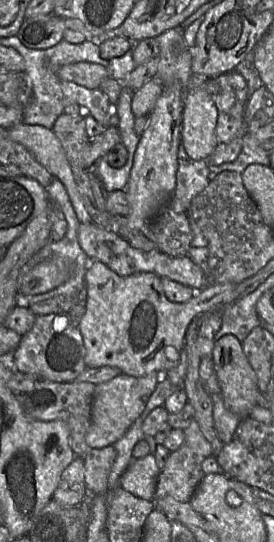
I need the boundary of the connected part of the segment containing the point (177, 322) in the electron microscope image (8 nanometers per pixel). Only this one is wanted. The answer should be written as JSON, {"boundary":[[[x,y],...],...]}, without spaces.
{"boundary":[[[89,260],[84,276],[87,286],[85,314],[78,328],[85,346],[86,367],[117,367],[133,377],[152,372],[161,375],[177,362],[169,360],[165,348],[172,346],[180,352],[190,323],[199,314],[234,301],[235,283],[209,283],[184,303],[169,301],[163,291],[161,277],[154,273],[135,273],[121,277],[97,260]]]}

